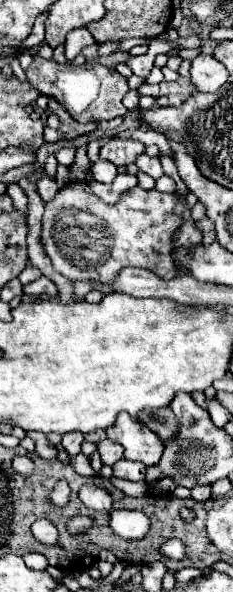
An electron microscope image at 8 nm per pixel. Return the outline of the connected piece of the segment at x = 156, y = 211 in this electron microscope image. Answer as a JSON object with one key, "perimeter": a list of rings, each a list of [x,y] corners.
{"perimeter":[[[68,183],[46,203],[42,217],[42,241],[54,269],[70,281],[100,279],[110,283],[124,267],[142,267],[162,279],[176,277],[172,261],[172,235],[184,223],[174,215],[176,195],[134,187],[118,203],[106,205],[86,193],[84,183]]]}

